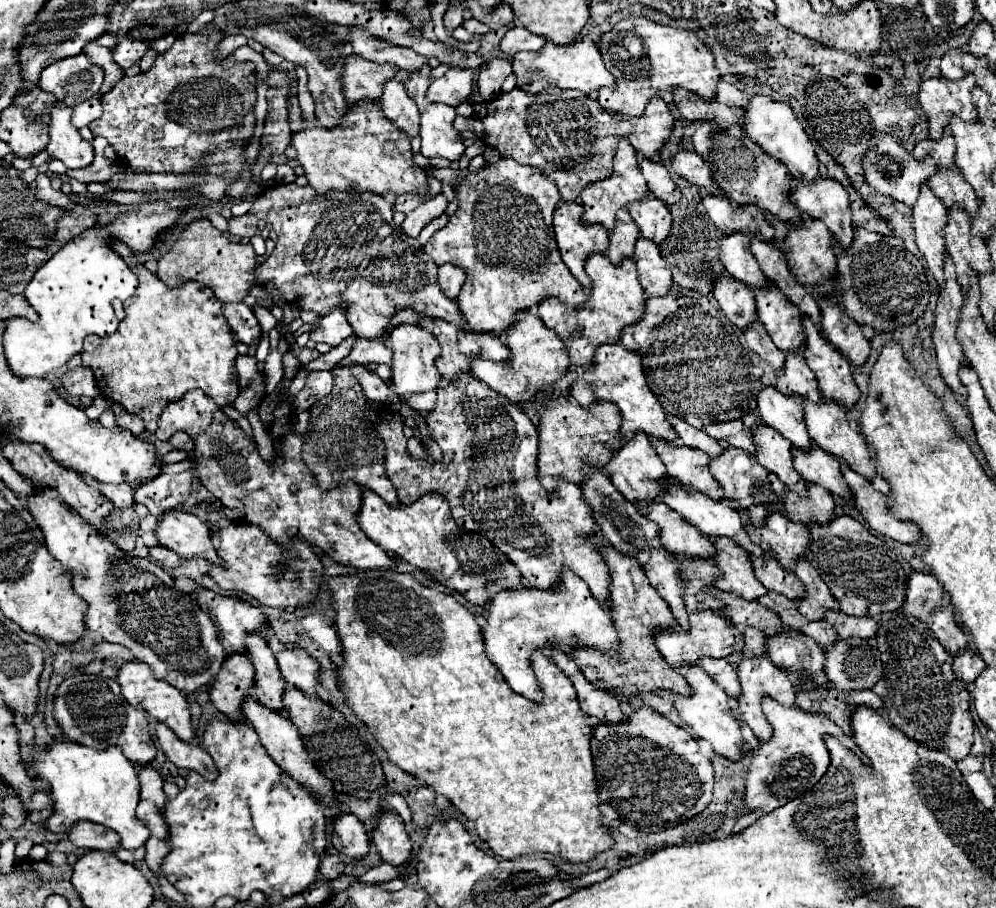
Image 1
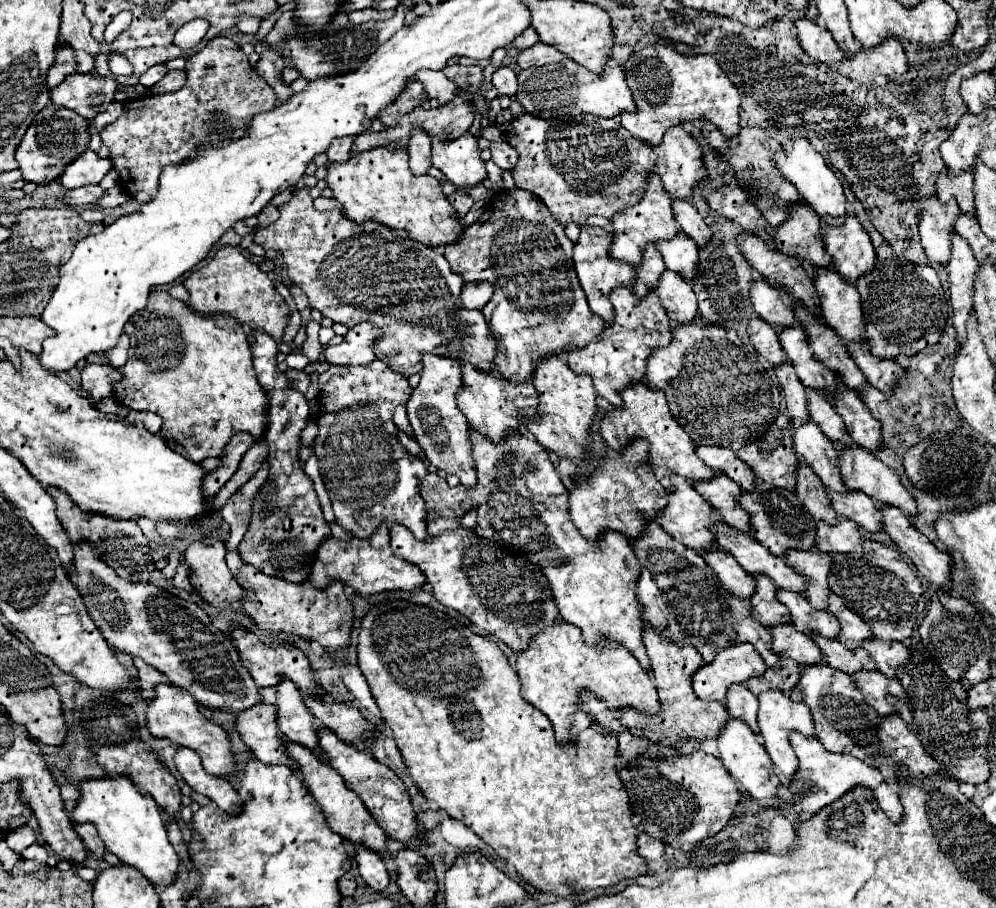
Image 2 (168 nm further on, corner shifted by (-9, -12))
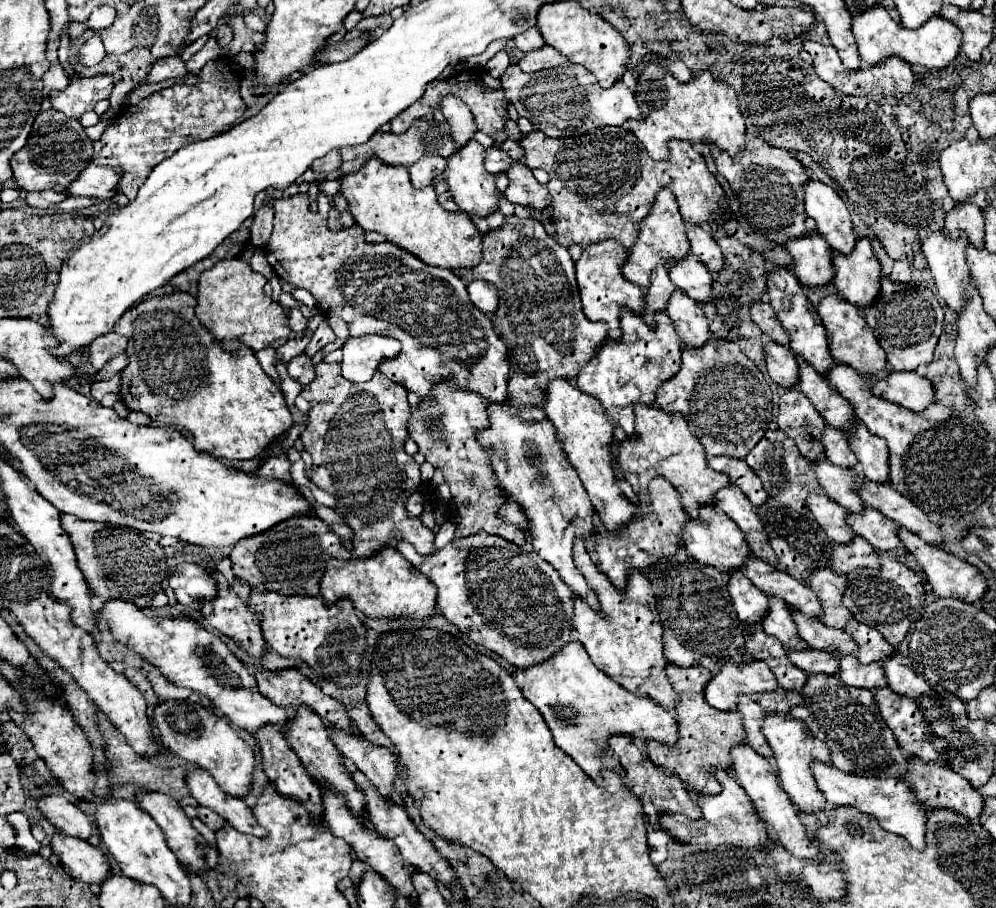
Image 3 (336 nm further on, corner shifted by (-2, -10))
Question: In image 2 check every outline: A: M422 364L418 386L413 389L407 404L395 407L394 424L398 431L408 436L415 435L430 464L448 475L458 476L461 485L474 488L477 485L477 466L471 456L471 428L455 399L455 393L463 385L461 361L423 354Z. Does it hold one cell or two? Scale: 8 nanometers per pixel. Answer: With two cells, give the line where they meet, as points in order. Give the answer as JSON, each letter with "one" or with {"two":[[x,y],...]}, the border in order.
{"A":{"two":[[405,405],[407,418],[413,434]]}}

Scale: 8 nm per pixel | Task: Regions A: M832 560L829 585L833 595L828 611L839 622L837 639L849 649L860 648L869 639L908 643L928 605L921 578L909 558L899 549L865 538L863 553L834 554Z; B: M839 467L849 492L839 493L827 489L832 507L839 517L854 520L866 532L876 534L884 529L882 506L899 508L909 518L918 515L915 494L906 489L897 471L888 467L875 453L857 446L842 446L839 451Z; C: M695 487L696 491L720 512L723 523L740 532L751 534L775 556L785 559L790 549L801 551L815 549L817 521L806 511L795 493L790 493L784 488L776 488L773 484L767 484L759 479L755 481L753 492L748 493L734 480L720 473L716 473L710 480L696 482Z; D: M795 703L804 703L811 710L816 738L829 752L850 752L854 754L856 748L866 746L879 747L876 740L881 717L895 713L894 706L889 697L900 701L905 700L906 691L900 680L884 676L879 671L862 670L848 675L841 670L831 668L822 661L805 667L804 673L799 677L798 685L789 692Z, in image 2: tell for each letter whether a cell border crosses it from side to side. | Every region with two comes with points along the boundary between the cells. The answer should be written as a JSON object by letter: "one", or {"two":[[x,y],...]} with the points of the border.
{"A":{"two":[[833,595],[838,595],[865,622],[874,638]]},"B":{"two":[[849,491],[863,491],[881,506]]},"C":{"two":[[743,491],[738,499],[738,503],[750,515],[750,533]]},"D":{"two":[[852,675],[851,678],[860,690],[864,700],[877,711],[880,717]]}}

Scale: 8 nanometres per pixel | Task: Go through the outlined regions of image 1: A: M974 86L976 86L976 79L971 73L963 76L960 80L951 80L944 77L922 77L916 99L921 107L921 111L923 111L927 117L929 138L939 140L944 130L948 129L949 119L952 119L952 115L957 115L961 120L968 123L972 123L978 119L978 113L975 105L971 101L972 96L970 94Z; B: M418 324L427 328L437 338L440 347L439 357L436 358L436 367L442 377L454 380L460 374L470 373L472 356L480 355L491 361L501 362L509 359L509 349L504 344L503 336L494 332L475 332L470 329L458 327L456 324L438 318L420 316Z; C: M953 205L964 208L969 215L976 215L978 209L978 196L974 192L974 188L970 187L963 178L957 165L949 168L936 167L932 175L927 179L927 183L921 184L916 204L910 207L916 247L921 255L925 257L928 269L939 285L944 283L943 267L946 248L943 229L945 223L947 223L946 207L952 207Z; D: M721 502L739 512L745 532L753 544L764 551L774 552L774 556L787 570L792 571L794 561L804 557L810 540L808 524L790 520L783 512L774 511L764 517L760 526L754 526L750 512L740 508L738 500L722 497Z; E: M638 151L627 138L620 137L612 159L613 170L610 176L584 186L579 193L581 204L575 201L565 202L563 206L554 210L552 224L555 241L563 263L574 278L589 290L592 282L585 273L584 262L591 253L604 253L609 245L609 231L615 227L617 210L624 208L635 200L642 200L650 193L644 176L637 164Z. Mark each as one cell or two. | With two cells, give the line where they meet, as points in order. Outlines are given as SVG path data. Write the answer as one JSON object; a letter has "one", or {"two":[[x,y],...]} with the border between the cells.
{"A":"one","B":"one","C":{"two":[[926,183],[935,195],[946,206]]},"D":"one","E":{"two":[[581,203],[583,208],[581,220],[584,223],[599,223],[608,231]]}}

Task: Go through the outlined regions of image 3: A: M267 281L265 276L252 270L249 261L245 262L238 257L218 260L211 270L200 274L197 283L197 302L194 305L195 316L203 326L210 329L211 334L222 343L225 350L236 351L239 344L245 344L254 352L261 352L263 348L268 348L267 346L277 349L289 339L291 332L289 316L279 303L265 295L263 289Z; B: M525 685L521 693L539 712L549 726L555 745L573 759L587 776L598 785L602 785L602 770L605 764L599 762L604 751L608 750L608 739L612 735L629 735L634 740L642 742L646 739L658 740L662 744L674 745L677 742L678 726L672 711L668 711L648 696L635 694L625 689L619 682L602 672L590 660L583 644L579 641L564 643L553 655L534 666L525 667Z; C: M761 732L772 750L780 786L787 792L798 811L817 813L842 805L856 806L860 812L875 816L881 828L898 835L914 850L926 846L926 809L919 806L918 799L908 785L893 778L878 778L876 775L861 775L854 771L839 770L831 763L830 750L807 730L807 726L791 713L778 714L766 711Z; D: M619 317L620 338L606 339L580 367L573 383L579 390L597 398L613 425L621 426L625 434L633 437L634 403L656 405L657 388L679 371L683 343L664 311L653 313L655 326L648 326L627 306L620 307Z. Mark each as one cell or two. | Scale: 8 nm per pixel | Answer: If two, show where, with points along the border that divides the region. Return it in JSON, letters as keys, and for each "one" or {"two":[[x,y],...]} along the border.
{"A":"one","B":"one","C":{"two":[[830,763],[818,758],[813,758],[809,762],[811,776],[824,798],[827,810]]},"D":"one"}

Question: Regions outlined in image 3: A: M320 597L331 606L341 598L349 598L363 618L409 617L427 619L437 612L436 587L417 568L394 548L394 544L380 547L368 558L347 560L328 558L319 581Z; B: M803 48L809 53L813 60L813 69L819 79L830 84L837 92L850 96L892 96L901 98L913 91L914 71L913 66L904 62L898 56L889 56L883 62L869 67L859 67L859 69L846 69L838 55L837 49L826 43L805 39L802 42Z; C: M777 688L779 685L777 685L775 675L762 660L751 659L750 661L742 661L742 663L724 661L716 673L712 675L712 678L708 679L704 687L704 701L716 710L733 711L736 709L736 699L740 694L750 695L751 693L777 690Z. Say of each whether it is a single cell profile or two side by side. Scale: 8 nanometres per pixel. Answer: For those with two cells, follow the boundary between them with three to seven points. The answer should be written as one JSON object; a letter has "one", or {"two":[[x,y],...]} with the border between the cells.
{"A":"one","B":"one","C":"one"}

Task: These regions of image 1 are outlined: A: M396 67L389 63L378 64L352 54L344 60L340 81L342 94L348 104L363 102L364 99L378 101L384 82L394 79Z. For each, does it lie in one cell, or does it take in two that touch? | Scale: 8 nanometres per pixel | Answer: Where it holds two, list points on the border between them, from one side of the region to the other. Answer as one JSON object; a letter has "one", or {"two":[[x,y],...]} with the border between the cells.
{"A":"one"}

